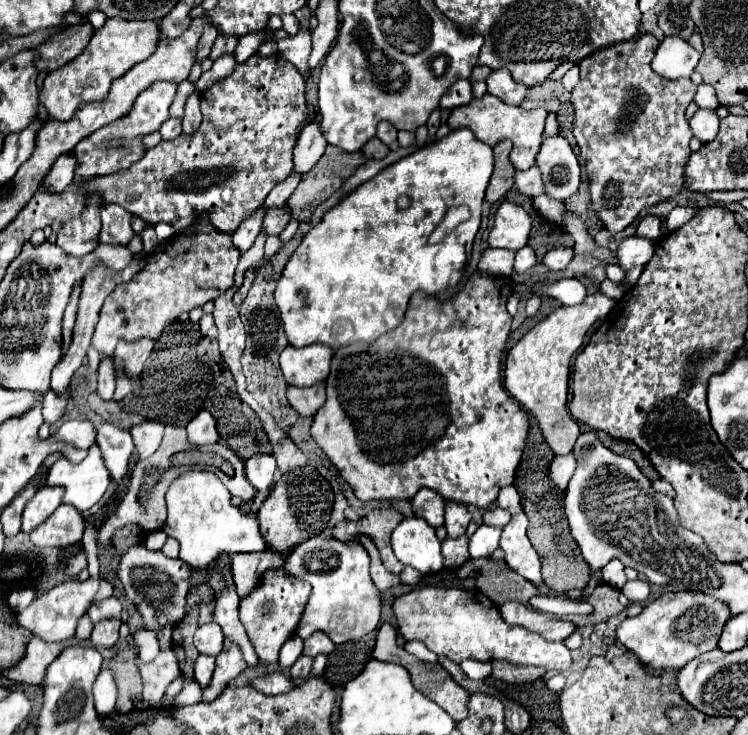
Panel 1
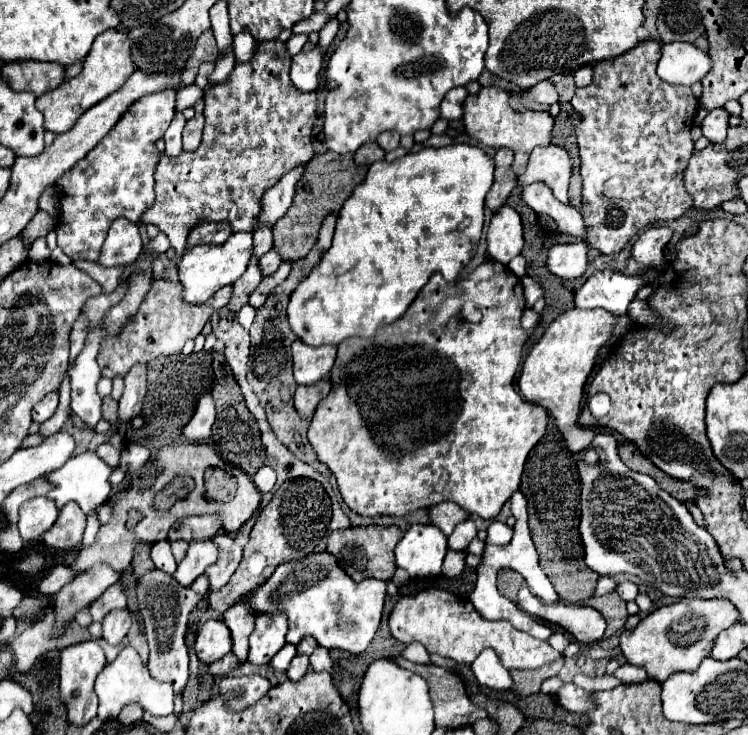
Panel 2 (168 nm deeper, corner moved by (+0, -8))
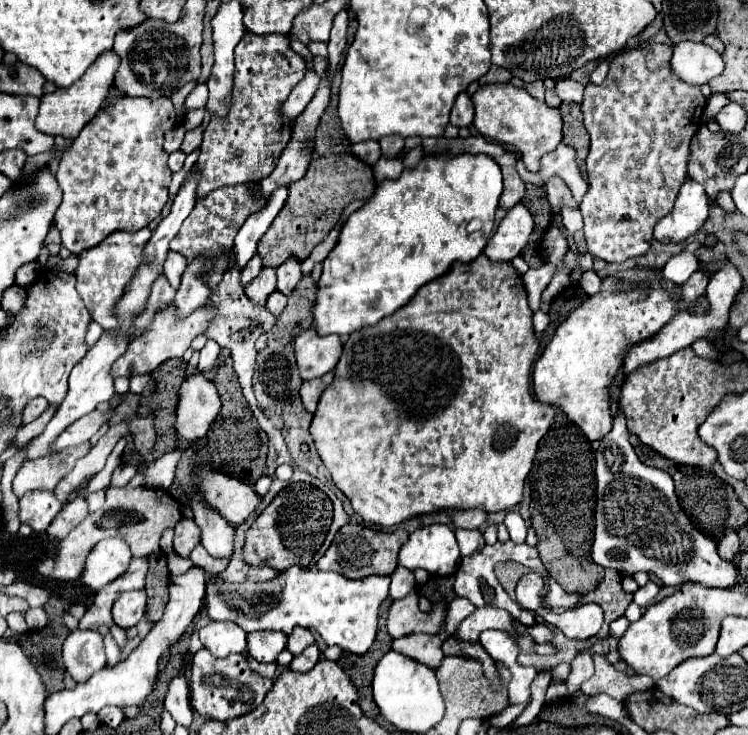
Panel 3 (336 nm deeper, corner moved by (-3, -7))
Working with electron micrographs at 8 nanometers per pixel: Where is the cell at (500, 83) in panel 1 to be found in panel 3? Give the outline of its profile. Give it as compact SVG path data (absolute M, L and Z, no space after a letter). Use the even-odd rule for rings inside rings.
M561 79L561 81L557 81L555 91L563 103L581 103L585 85L581 85L579 81L573 81L573 79Z

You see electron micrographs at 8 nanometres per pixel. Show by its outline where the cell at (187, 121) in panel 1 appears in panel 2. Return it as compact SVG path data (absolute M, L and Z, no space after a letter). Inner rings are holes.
M196 114L194 118L190 118L190 120L186 122L186 128L184 128L184 134L182 134L184 150L194 152L194 150L200 146L202 128L204 128L204 116L202 116L202 114Z

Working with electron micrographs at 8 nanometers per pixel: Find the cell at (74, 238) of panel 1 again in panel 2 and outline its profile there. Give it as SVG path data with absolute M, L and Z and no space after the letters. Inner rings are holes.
M156 92L148 94L142 100L136 100L132 108L118 120L118 124L94 146L88 156L84 156L80 162L76 162L70 170L60 176L60 180L54 184L56 188L56 198L60 204L60 220L56 226L58 234L58 246L68 254L72 260L86 260L86 262L96 262L102 250L102 244L106 240L108 228L116 218L128 218L132 222L138 222L140 214L150 208L154 200L154 168L160 152L156 150L156 140L160 140L170 126L174 112L176 112L176 102L174 102L176 92Z

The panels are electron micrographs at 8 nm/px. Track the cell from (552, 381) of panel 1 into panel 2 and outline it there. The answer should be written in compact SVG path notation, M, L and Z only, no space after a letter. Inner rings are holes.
M572 308L560 314L546 328L544 336L530 348L528 356L522 362L518 378L520 396L548 410L570 452L584 450L594 436L590 428L578 426L578 414L584 400L584 384L598 360L598 350L606 344L606 340L612 334L622 336L630 328L630 324L632 320L628 316L614 318L610 312L604 312L604 308L592 308L592 310Z

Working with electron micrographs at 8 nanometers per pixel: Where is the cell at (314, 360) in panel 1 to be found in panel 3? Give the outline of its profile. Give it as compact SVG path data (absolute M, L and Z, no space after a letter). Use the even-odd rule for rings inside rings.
M307 329L295 339L295 357L301 379L323 377L335 369L341 357L341 337L321 337L313 329Z

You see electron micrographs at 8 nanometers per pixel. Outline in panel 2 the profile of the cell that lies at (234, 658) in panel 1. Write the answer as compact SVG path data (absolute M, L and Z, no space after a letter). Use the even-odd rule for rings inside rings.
M252 590L250 594L238 598L236 604L232 604L224 612L224 624L232 632L232 654L236 656L236 660L240 664L246 662L246 656L248 656L248 636L252 634L254 620L256 620L256 612L250 606L250 600L252 600L254 592L256 590Z

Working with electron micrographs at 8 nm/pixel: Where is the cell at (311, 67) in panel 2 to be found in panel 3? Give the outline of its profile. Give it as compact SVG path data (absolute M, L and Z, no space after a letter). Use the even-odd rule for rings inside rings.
M307 71L303 81L291 91L291 95L281 103L279 113L285 117L297 117L303 113L307 103L313 99L315 91L319 87L319 75L315 71Z

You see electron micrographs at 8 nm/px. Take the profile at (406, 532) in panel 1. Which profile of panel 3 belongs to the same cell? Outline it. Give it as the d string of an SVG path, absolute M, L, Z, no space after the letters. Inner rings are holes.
M429 525L411 533L399 551L399 565L407 569L425 569L433 575L453 575L461 553L455 533L447 525Z

